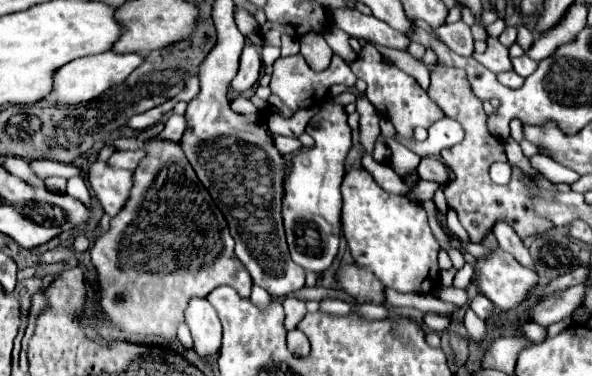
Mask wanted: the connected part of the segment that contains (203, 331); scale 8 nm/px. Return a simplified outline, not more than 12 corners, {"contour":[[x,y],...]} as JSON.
{"contour":[[206,297],[186,307],[194,349],[206,357],[220,349],[222,327]]}

